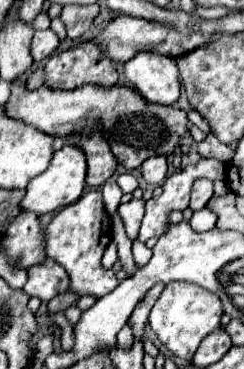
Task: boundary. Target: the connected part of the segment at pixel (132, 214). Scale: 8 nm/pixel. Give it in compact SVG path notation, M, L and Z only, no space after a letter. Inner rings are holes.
M130 199L128 203L122 203L118 207L118 215L126 227L126 233L130 239L138 237L138 227L144 217L144 199Z

